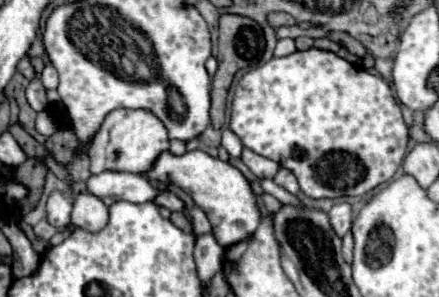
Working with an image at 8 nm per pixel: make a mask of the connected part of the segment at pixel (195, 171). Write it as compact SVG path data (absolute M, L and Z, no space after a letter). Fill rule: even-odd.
M166 151L156 159L154 167L146 173L146 177L156 179L160 183L170 181L184 193L188 193L194 199L194 203L208 215L212 223L212 235L222 247L230 247L234 243L248 239L260 225L260 209L256 195L248 179L240 173L240 169L236 169L228 161L212 157L204 151L188 151L180 157L170 155Z

